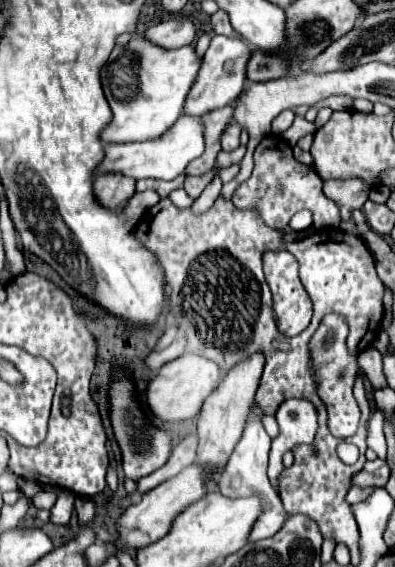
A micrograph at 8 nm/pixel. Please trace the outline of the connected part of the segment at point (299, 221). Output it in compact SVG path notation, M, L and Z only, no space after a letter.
M300 211L290 219L290 229L292 231L304 231L312 225L312 213L310 211Z

